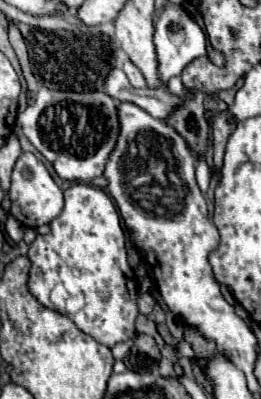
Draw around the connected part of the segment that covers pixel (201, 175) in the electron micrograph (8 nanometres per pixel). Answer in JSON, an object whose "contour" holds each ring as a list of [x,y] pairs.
{"contour":[[[198,156],[198,166],[196,166],[196,180],[198,180],[198,186],[202,192],[208,190],[208,178],[210,178],[210,170],[208,170],[208,164],[204,160],[204,156]]]}

